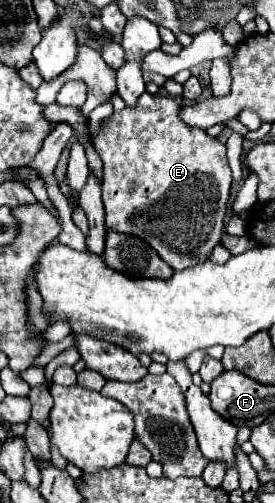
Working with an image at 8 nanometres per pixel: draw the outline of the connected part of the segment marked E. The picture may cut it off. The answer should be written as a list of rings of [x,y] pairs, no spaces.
[[[143,93],[137,109],[123,109],[113,113],[105,133],[97,137],[95,151],[103,159],[103,203],[105,225],[121,233],[137,235],[147,241],[175,271],[197,265],[199,257],[209,257],[211,249],[221,241],[223,219],[227,213],[227,199],[231,187],[231,169],[225,145],[209,137],[201,129],[181,125],[177,117],[179,103],[171,97]]]

